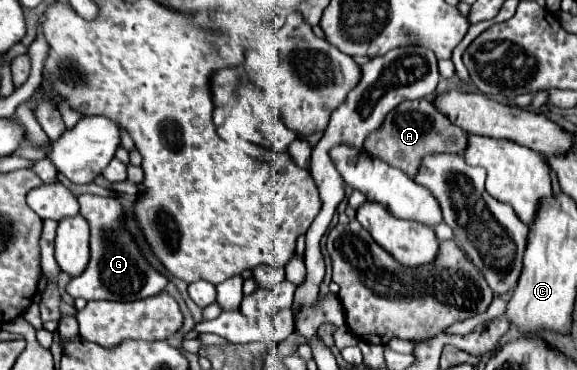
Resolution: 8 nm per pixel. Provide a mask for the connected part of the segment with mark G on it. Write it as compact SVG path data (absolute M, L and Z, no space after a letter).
M79 195L81 215L89 223L91 231L91 259L87 269L67 283L67 293L85 301L93 299L111 299L111 301L137 301L151 295L157 295L165 289L169 279L153 269L143 257L135 237L125 227L125 209L117 197L97 197L97 195Z

